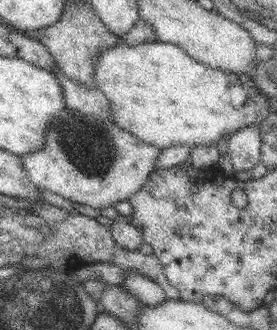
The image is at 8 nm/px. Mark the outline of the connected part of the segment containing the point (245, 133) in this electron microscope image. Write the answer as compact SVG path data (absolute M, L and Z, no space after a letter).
M248 125L229 136L227 152L236 171L252 170L261 162L261 138L258 125Z

